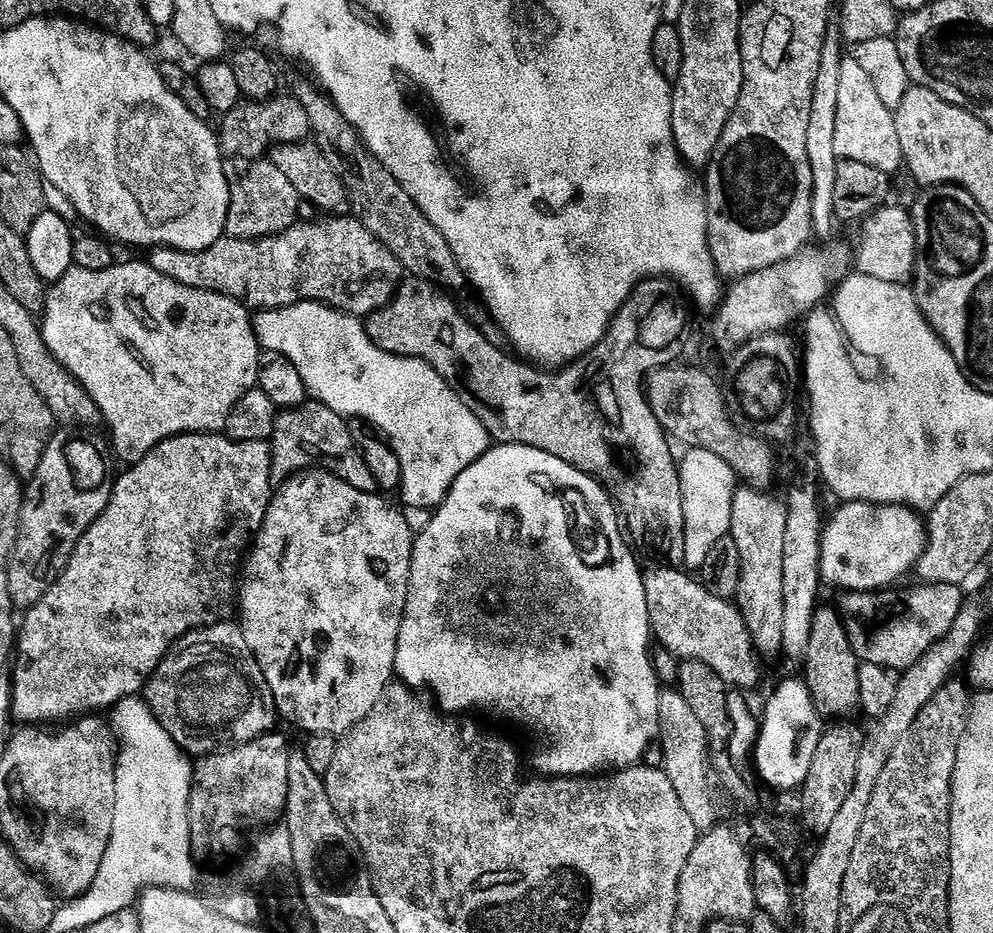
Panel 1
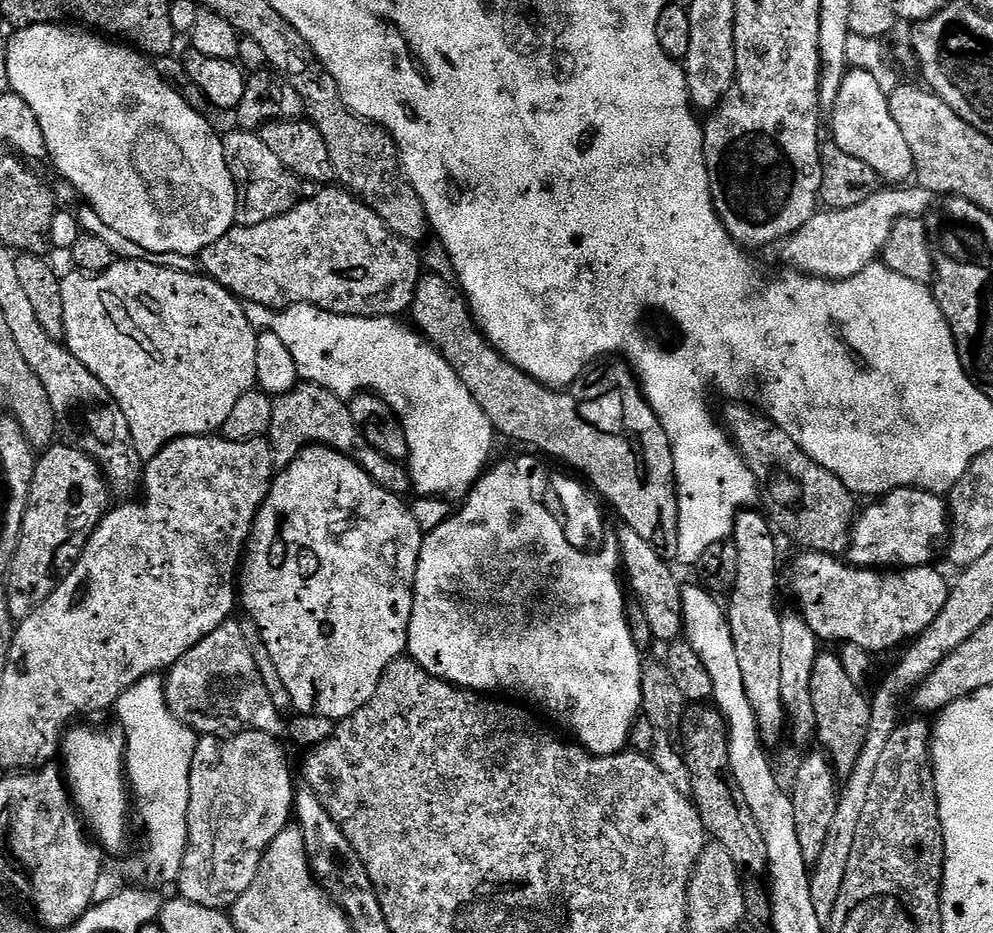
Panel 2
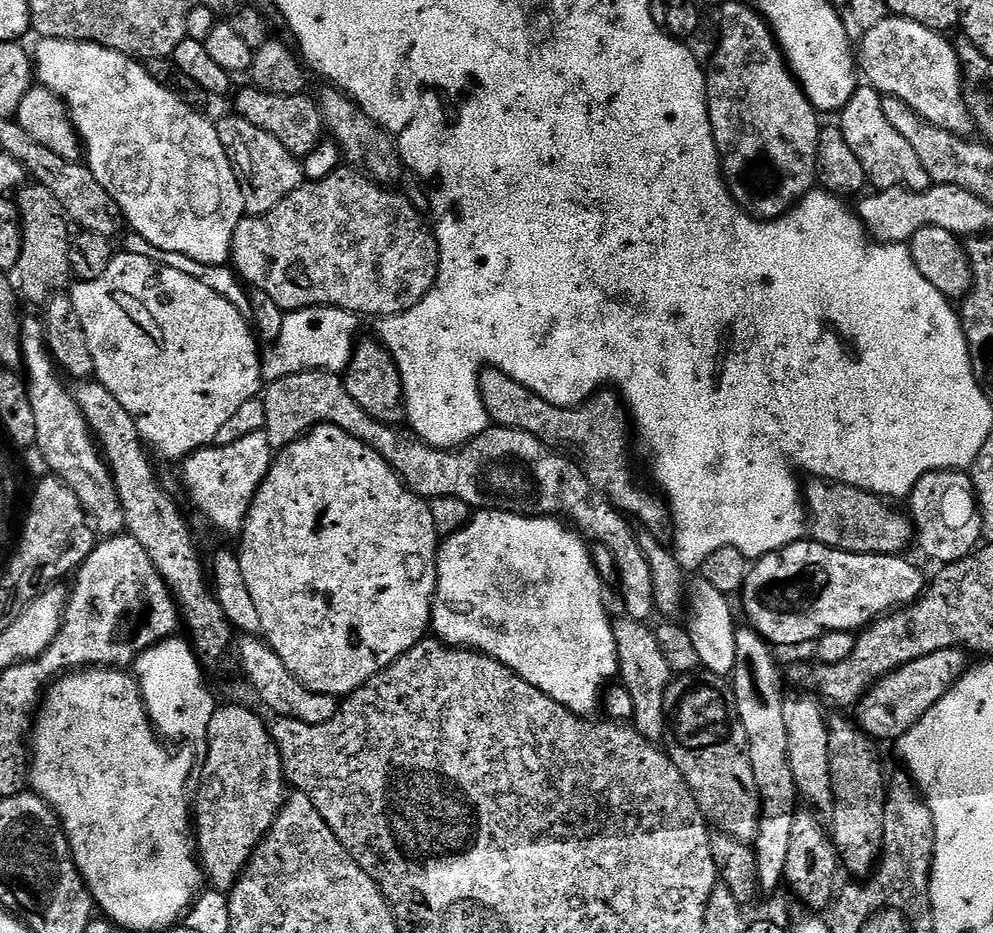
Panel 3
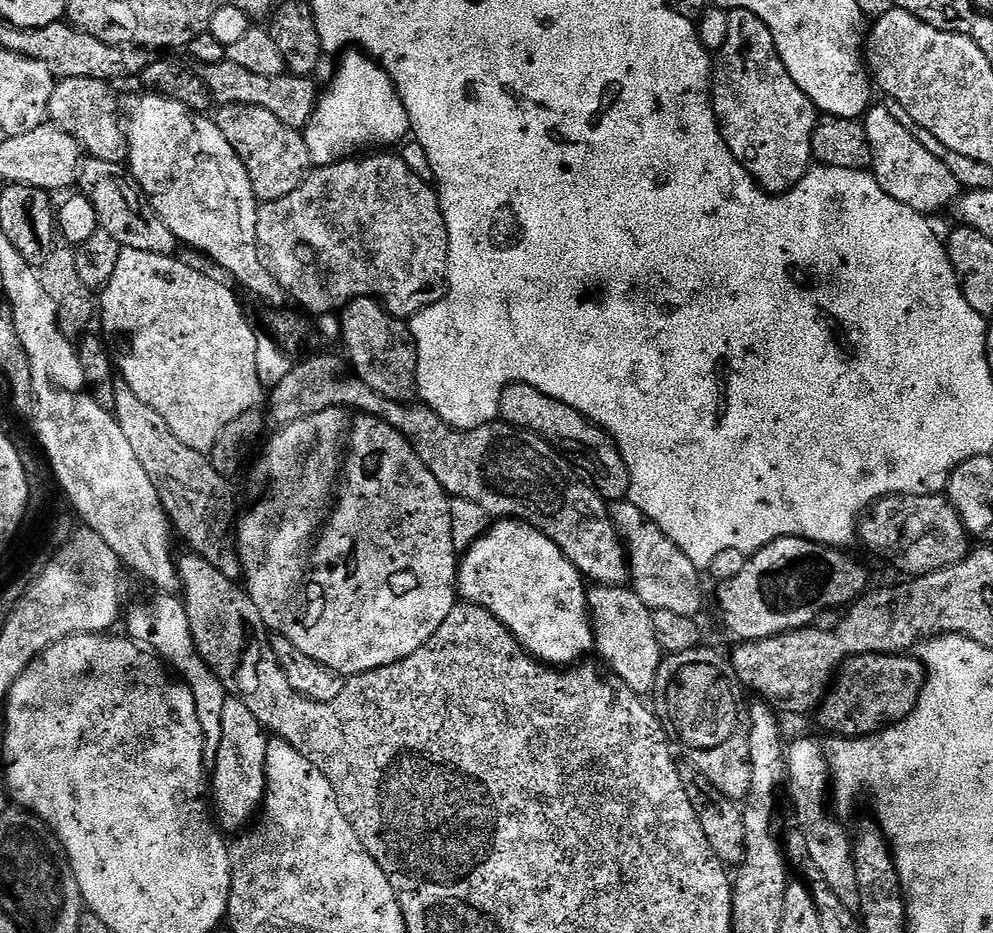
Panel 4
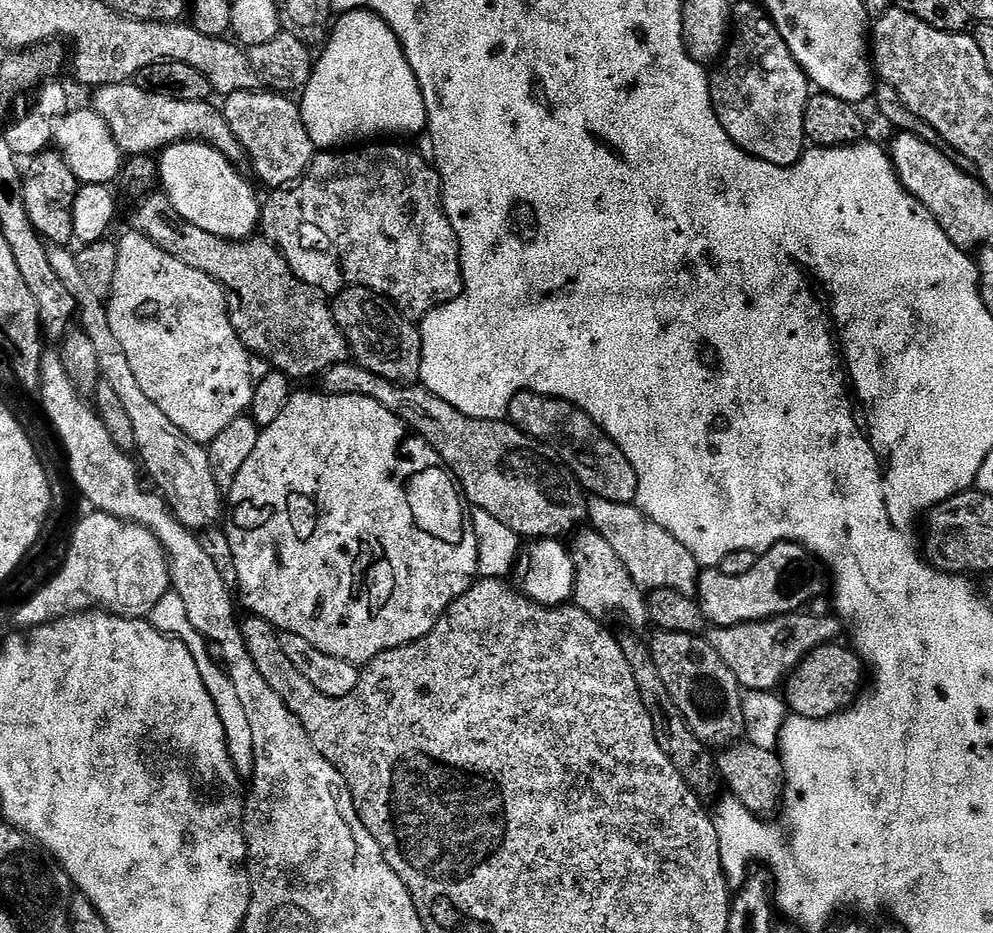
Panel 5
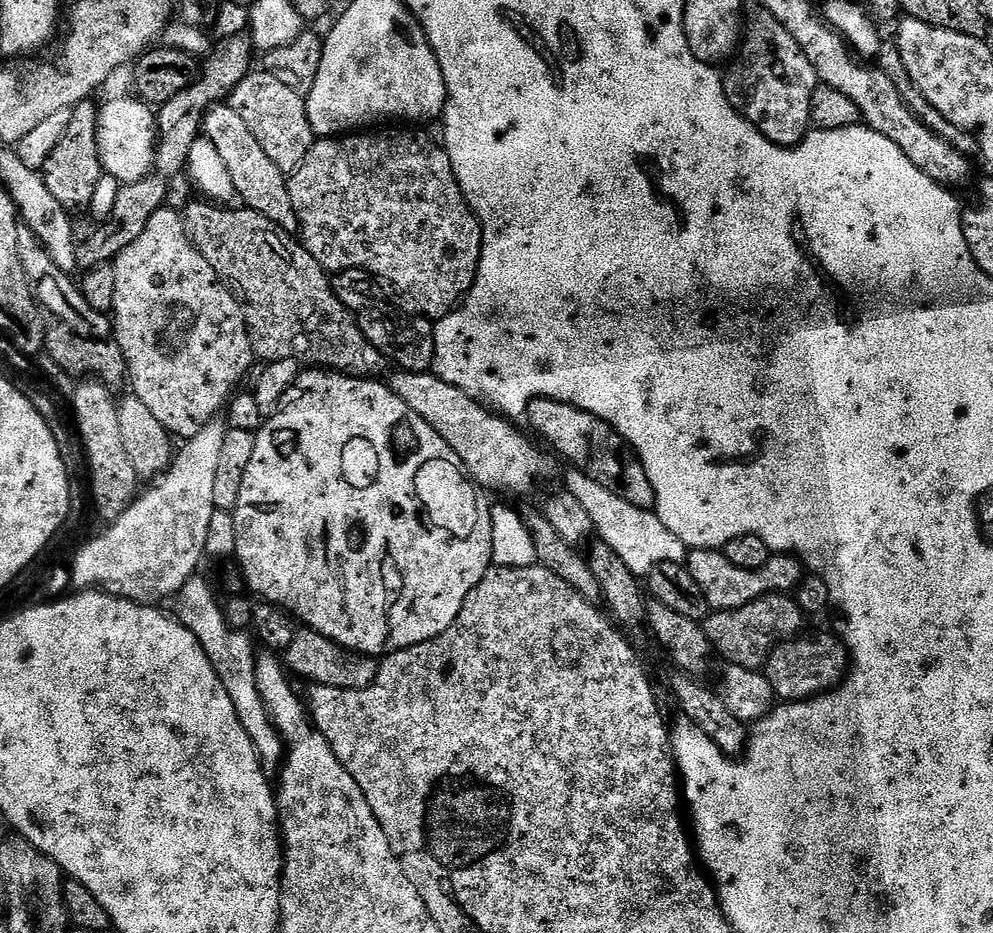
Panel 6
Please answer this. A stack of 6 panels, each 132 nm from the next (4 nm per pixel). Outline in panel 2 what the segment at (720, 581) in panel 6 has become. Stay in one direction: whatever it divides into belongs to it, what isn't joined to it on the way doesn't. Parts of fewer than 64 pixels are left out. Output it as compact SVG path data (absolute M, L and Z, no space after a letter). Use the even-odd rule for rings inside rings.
M805 551L792 568L792 592L800 603L799 615L814 630L817 640L840 640L841 645L862 646L862 650L873 654L888 652L899 644L915 641L942 614L950 591L949 581L944 581L936 566L910 568L907 570L877 570L875 568L854 568L835 556L824 556L821 552Z

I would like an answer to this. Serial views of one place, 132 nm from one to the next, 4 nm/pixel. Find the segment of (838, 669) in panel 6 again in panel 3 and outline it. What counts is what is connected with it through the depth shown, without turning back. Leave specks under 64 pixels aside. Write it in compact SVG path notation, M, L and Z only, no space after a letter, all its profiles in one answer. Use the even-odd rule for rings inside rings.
M947 648L926 658L906 662L898 670L886 674L861 698L854 709L854 719L867 736L877 742L899 742L934 705L943 698L952 685L964 676L970 667L970 656L963 648Z

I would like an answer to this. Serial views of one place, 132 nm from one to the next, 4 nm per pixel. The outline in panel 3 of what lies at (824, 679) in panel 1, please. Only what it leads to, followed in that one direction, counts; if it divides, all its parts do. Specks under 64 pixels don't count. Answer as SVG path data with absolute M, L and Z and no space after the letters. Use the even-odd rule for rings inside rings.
M836 714L840 716L829 715L827 717L828 722L828 737L830 738L830 786L832 787L832 793L834 794L834 802L832 803L832 810L830 813L830 819L832 819L832 832L830 828L830 839L833 844L836 845L836 851L840 858L843 871L848 871L852 878L867 878L872 875L877 864L880 863L880 852L884 848L884 838L886 835L886 825L884 823L884 798L886 795L886 776L884 780L884 764L880 761L880 752L878 749L877 741L873 740L871 736L867 736L864 731L860 729L859 724L855 719L846 717L844 714Z

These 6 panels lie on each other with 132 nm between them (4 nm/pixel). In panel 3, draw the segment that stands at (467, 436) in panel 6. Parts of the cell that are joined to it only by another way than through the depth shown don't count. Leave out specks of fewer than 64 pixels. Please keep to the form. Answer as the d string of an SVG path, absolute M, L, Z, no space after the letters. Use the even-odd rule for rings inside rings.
M305 370L283 376L263 389L262 399L266 406L263 432L270 438L274 450L287 448L319 424L333 424L378 450L378 454L382 454L382 458L386 458L389 466L400 475L404 485L419 496L455 496L472 510L519 512L522 516L539 513L549 518L569 516L573 520L571 523L593 545L604 544L605 550L612 555L620 571L620 600L628 611L625 613L631 619L643 622L651 621L651 616L654 616L656 603L652 571L638 532L628 525L631 524L629 517L585 478L578 465L538 442L538 438L517 428L489 426L461 448L432 448L411 430L370 418L370 414L350 398L343 379L335 372Z

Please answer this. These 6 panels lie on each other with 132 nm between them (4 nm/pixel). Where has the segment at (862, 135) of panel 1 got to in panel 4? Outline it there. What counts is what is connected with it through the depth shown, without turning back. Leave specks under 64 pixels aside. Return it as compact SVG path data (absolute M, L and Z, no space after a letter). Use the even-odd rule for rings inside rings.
M873 106L864 113L862 123L870 142L870 171L890 198L925 214L955 205L962 192L958 178L954 178L948 167L914 138L911 127L904 120L895 120L882 106Z

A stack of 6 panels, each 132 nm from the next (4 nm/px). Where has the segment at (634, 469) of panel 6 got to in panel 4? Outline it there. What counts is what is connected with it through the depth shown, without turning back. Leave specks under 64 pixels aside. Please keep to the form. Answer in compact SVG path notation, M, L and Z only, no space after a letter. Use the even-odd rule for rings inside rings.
M510 384L500 395L499 419L512 428L541 436L547 444L564 444L565 453L577 452L578 455L584 456L584 468L592 475L590 483L605 501L615 502L627 497L630 490L630 474L626 470L622 454L616 449L612 437L603 428L586 419L578 410L534 390L534 386L529 384Z

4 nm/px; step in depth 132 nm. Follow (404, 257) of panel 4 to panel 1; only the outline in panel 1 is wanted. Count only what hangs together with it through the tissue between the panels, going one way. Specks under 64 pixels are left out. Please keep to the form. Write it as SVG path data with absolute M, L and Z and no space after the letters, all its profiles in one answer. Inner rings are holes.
M351 214L316 219L320 220L314 221L313 224L297 222L284 232L280 232L276 236L267 236L264 240L233 240L231 238L225 238L214 242L214 246L210 246L206 250L198 250L197 252L183 252L177 248L154 248L147 253L146 263L154 270L158 270L158 274L166 274L166 278L174 278L182 286L190 286L194 290L217 292L226 298L237 300L237 302L249 310L285 308L291 304L299 304L301 300L312 300L315 304L327 304L328 307L336 309L337 312L346 312L349 316L367 318L378 309L386 307L389 301L392 300L392 297L396 295L397 287L402 279L401 266L394 258L390 249L382 242L378 242L378 238L374 238L374 234L370 234L370 230L366 230L366 226L362 226L362 222Z

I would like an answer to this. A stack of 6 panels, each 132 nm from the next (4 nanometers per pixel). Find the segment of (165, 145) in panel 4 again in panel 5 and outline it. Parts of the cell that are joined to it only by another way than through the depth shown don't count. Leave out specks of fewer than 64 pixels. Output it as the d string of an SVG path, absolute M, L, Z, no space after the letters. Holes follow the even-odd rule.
M199 140L169 144L158 156L158 180L171 204L188 222L223 240L247 240L262 220L262 200L256 197L241 169L218 150Z

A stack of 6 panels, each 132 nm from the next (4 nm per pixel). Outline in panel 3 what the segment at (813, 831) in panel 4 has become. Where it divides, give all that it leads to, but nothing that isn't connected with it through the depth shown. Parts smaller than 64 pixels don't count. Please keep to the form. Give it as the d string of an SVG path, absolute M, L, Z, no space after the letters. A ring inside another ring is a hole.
M789 695L782 706L786 734L790 738L790 770L794 770L796 791L813 804L817 813L831 813L834 794L830 786L830 738L825 709L815 695ZM821 708L821 709L820 709ZM816 808L817 809L816 809ZM820 811L820 812L819 812Z

